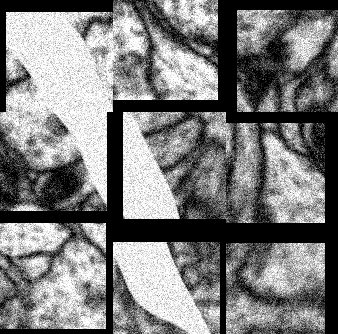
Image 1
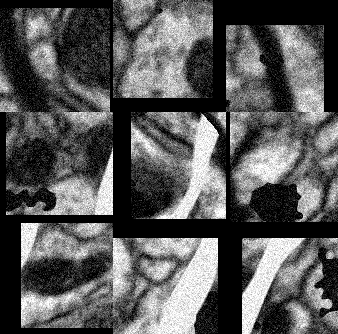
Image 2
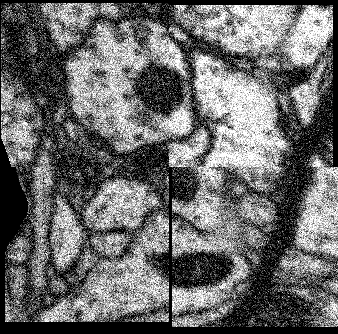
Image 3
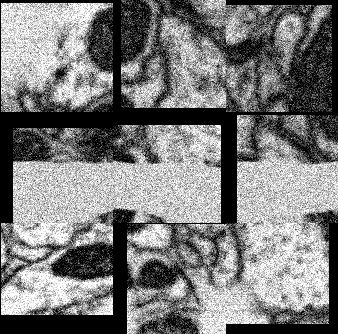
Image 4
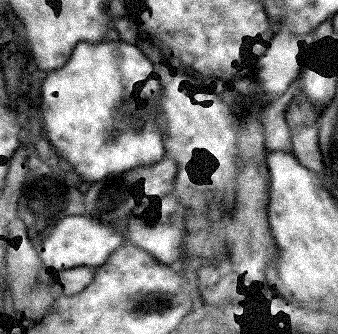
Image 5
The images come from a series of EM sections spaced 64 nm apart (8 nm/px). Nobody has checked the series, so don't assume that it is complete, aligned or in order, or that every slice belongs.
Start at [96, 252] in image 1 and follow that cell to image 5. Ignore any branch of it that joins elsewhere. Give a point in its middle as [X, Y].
[132, 299]

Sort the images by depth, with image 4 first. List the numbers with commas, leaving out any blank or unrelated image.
4, 2, 3, 5, 1

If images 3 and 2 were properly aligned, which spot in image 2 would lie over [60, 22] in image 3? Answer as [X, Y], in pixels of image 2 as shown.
[134, 0]

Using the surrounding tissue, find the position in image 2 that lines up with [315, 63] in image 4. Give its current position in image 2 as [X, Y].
[84, 14]

